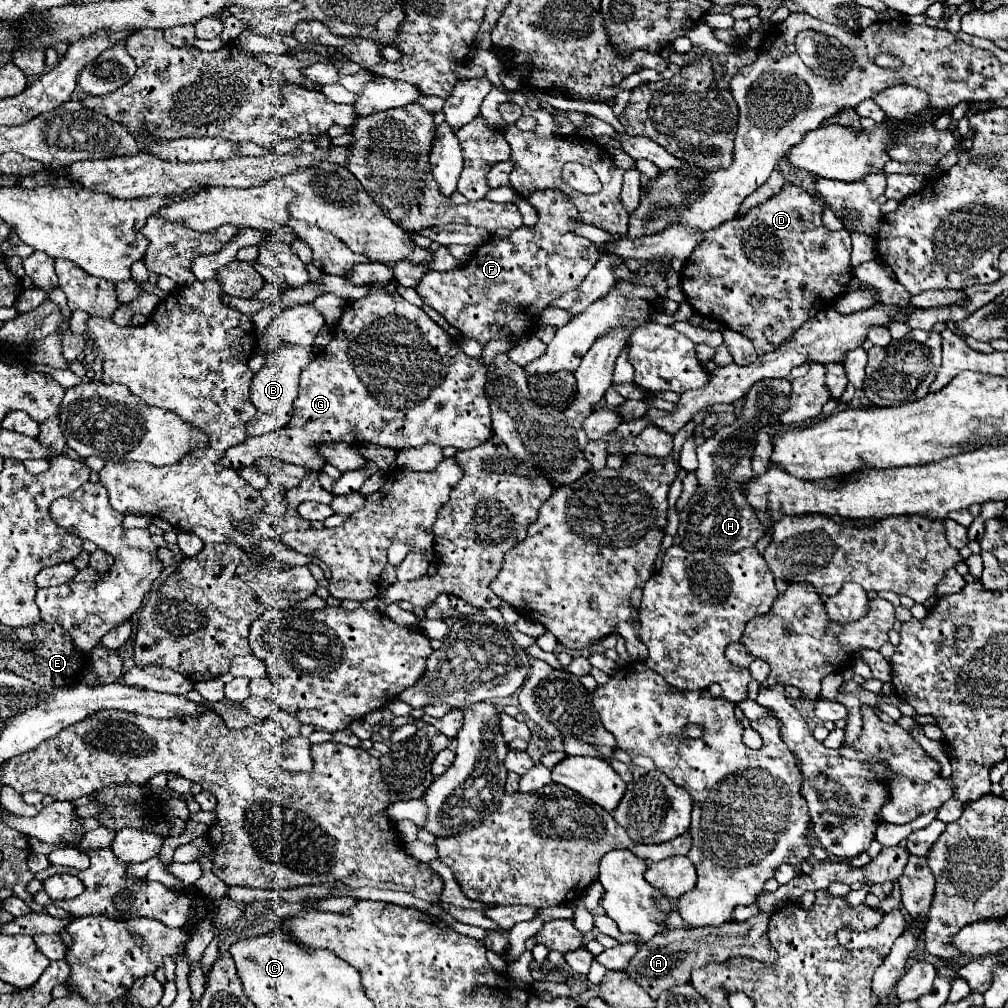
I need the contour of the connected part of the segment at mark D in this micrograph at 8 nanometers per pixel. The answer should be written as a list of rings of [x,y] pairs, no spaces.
[[[784,184],[782,192],[752,208],[744,218],[734,218],[704,234],[704,242],[694,248],[680,274],[688,304],[702,316],[718,320],[726,328],[752,340],[762,356],[780,346],[792,330],[798,330],[816,312],[834,306],[852,278],[852,241],[848,232],[830,232],[822,222],[824,202],[804,190]]]

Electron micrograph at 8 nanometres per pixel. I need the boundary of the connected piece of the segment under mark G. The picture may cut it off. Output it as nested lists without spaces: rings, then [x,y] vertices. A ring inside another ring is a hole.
[[[396,282],[376,284],[370,286],[368,296],[344,306],[330,344],[302,368],[300,390],[294,400],[290,422],[272,434],[246,438],[246,442],[228,448],[220,458],[220,466],[232,466],[238,470],[250,466],[258,458],[272,456],[306,470],[320,470],[324,462],[318,462],[316,448],[324,442],[368,442],[394,450],[418,448],[424,444],[436,444],[440,448],[452,446],[456,450],[476,448],[492,438],[492,420],[488,414],[488,400],[484,398],[484,384],[486,368],[482,358],[470,358],[464,352],[460,354],[460,346],[446,330],[430,320],[422,308],[412,306],[396,292]]]

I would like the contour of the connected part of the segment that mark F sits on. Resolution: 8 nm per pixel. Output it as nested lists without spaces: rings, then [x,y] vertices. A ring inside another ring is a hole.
[[[542,190],[528,198],[528,202],[538,210],[538,224],[534,228],[518,228],[504,240],[490,240],[484,246],[476,250],[476,254],[470,258],[468,264],[464,264],[460,270],[450,272],[436,272],[428,270],[422,280],[416,286],[416,292],[420,298],[438,310],[450,326],[460,330],[466,338],[474,338],[482,346],[490,340],[502,338],[502,336],[524,336],[534,328],[534,320],[546,304],[556,300],[568,290],[574,290],[580,286],[580,282],[588,276],[588,272],[598,262],[600,254],[598,248],[582,238],[572,234],[570,230],[578,226],[576,210],[572,202],[568,202],[566,194],[560,194],[558,190]]]

